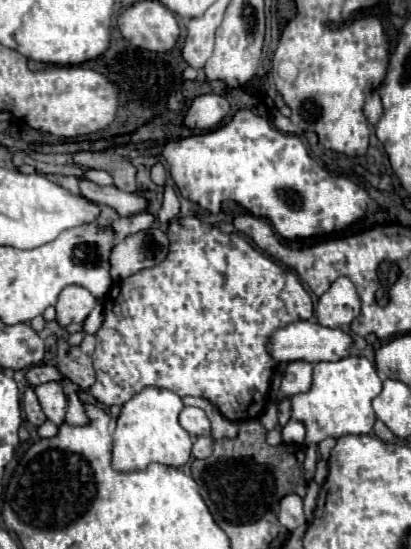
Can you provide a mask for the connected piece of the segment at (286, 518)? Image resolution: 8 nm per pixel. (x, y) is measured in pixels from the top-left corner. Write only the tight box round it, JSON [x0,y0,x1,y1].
[278,494,306,530]

